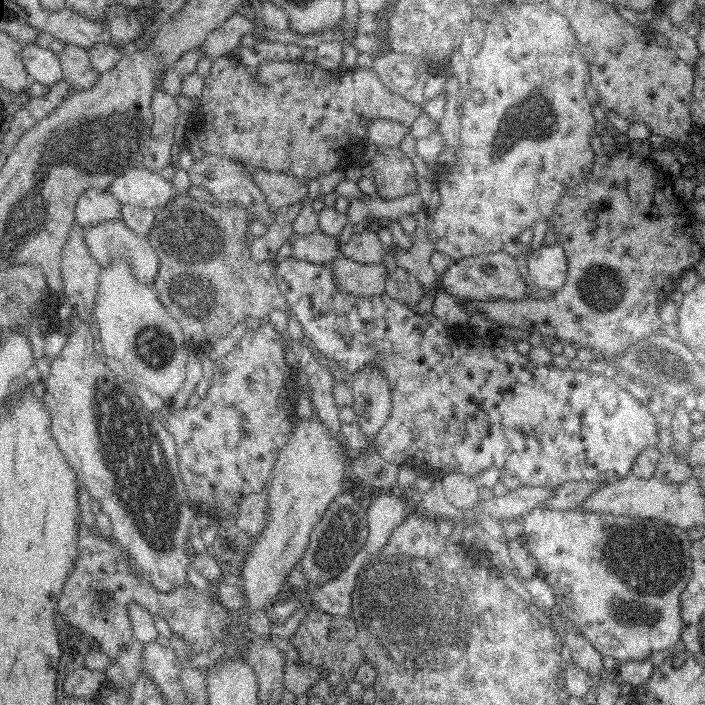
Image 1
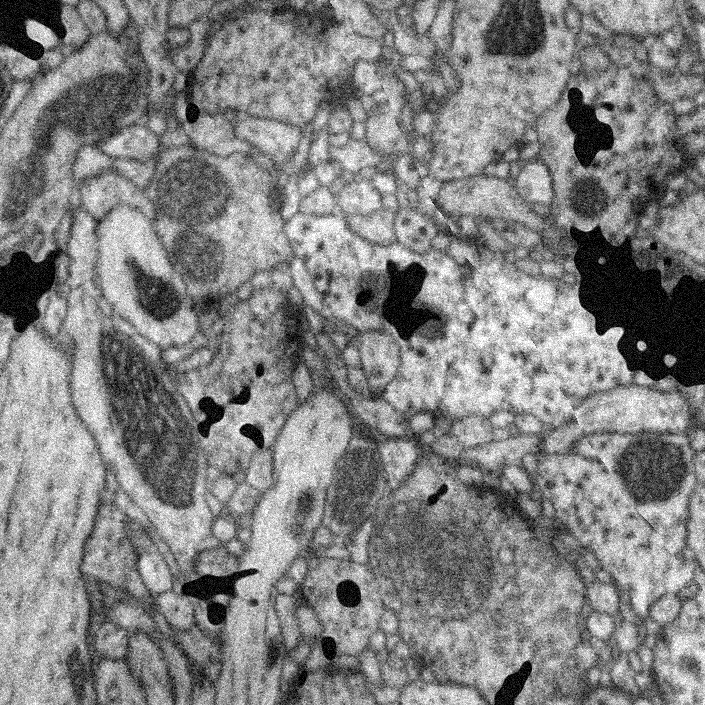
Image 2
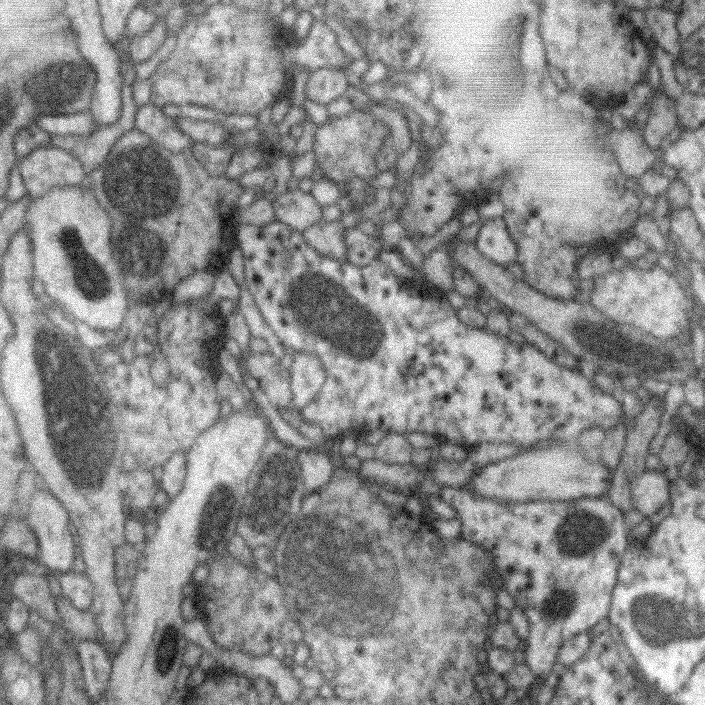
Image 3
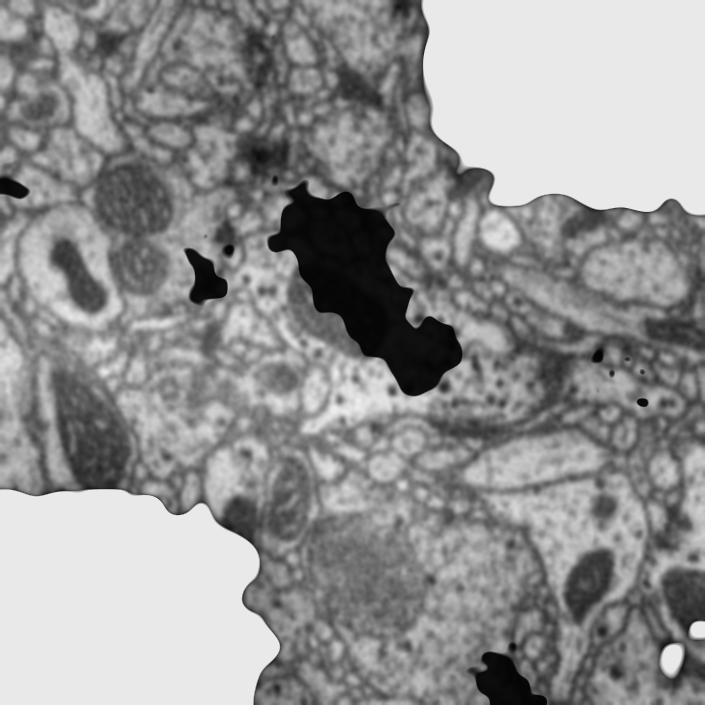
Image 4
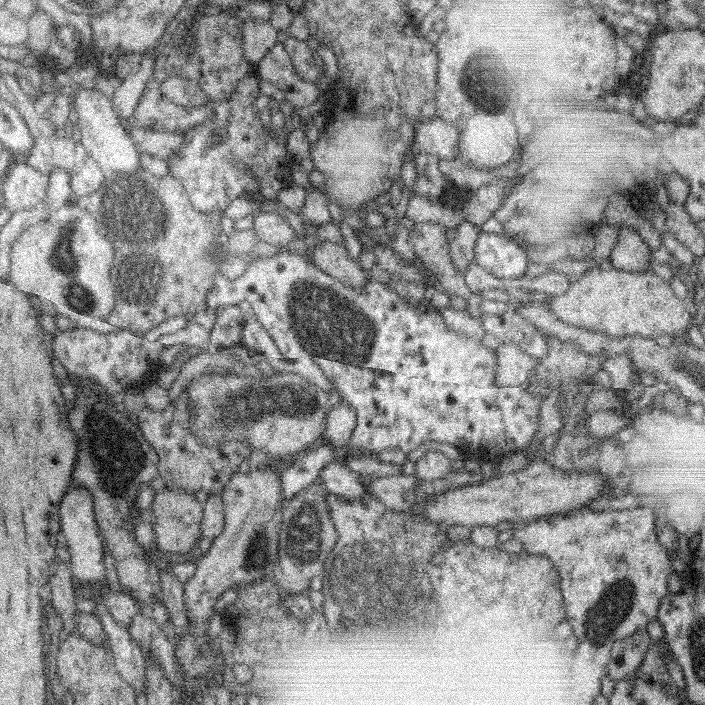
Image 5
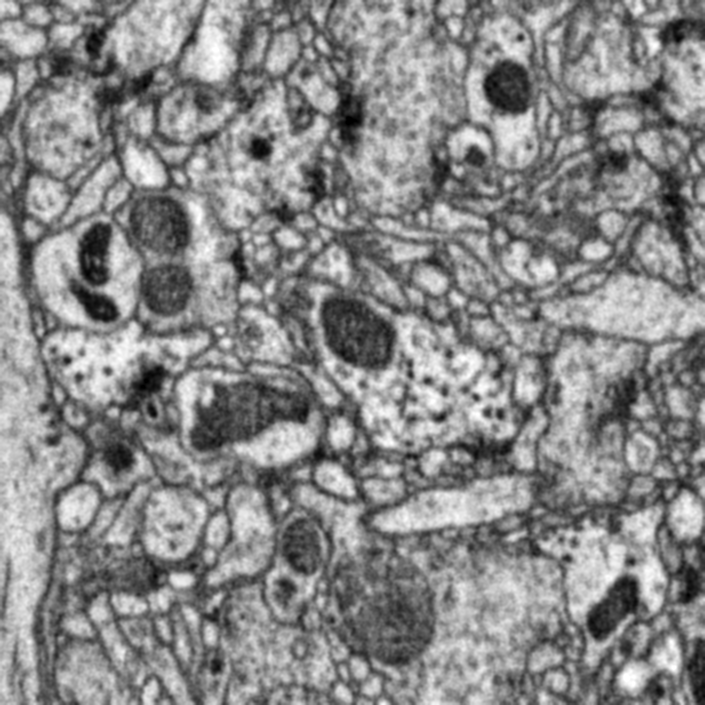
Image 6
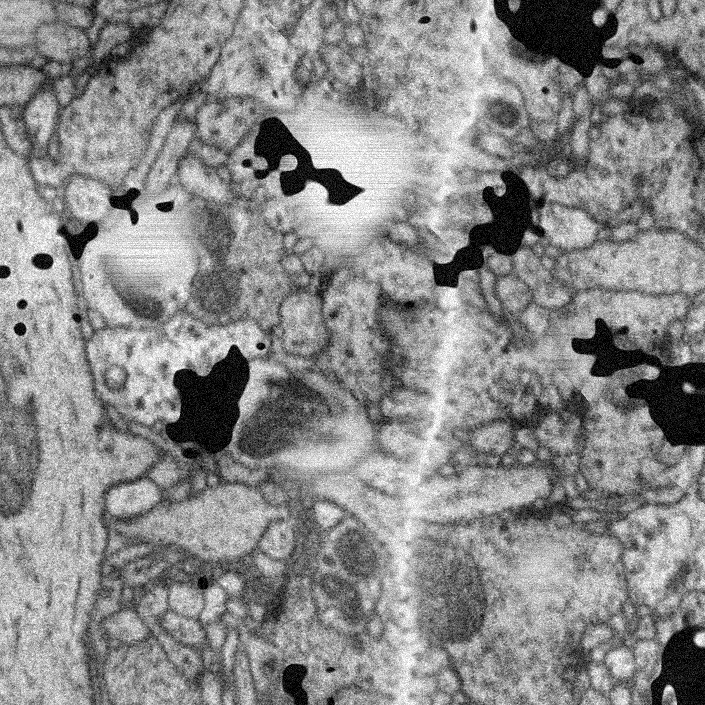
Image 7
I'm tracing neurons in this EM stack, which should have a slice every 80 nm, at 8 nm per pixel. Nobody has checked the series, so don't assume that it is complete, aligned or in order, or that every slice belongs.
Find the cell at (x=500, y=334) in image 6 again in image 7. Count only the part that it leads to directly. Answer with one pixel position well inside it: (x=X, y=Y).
(x=513, y=294)

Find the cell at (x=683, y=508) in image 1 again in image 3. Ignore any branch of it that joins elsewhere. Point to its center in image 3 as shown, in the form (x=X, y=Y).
(x=561, y=473)

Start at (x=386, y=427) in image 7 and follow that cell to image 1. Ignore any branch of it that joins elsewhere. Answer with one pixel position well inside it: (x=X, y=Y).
(x=373, y=401)

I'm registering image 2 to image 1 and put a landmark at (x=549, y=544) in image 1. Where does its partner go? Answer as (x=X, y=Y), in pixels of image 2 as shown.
(x=564, y=483)

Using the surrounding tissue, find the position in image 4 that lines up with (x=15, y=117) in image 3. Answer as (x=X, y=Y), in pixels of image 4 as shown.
(x=1, y=143)

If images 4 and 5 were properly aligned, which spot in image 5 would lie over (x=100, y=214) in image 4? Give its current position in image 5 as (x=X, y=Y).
(x=97, y=223)

